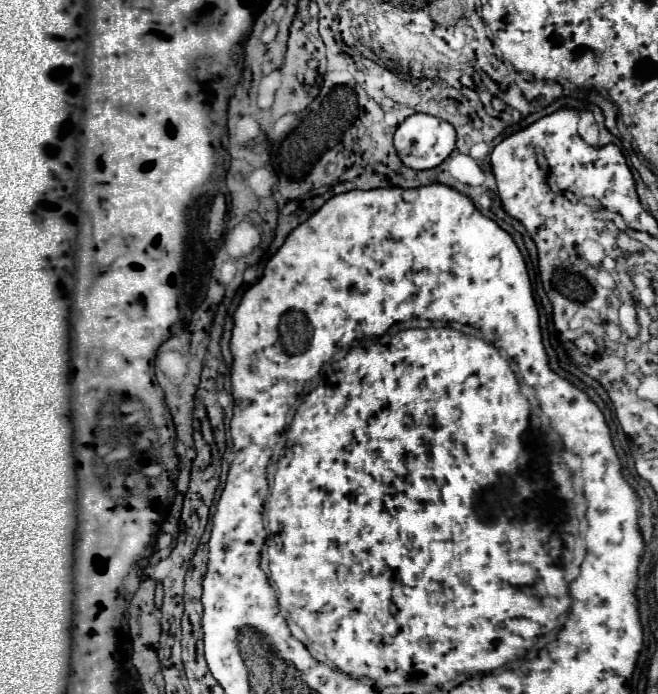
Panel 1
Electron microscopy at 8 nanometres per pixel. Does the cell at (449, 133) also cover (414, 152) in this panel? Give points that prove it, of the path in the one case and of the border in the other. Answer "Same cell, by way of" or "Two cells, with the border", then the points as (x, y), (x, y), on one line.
Same cell, by way of (428, 133), (415, 152)

